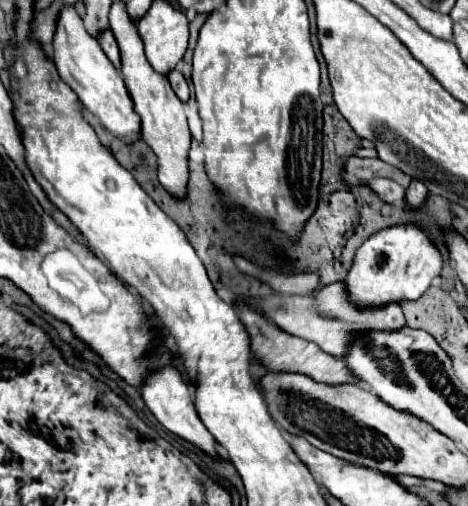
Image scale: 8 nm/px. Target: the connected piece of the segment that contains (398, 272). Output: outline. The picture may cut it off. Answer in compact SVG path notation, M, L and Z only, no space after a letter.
M403 223L403 225L395 225L389 227L385 231L379 231L375 235L371 235L355 253L355 261L353 267L345 279L345 285L349 289L349 297L353 303L357 305L385 305L391 301L401 301L401 299L419 299L427 287L433 283L435 277L441 275L443 269L443 257L441 251L437 249L437 245L431 241L429 233L419 227L417 223Z

